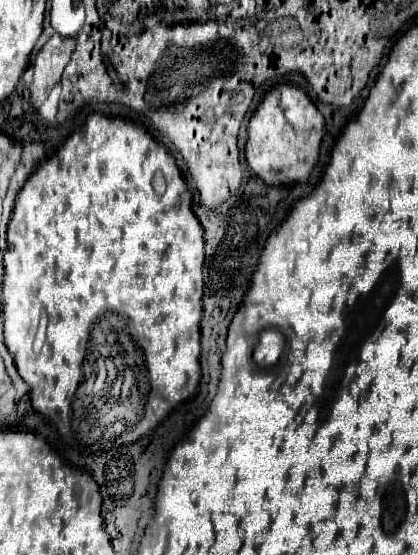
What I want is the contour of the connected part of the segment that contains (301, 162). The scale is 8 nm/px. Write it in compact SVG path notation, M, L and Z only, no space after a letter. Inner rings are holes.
M293 84L275 86L269 94L265 94L249 122L249 138L245 146L247 164L269 186L307 182L319 160L323 132L323 114L307 98L305 90Z

